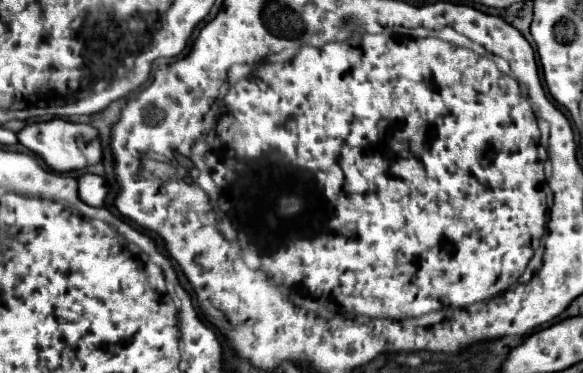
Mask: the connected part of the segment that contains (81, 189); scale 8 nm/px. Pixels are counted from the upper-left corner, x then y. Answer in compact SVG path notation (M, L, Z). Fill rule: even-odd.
M82 174L78 176L78 196L88 206L100 206L104 204L104 198L108 194L108 188L104 186L104 178L96 174Z

